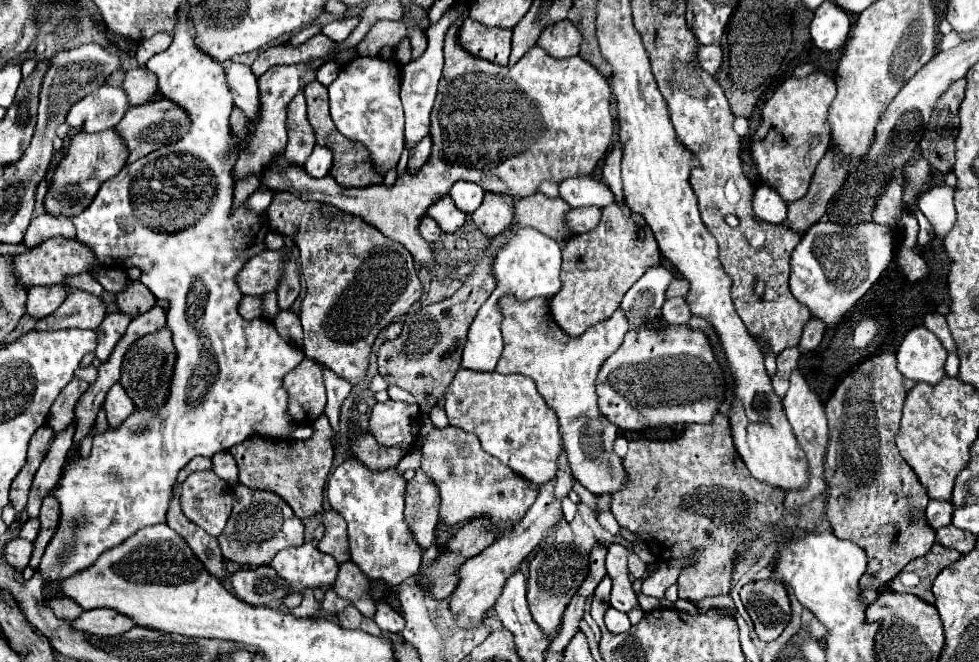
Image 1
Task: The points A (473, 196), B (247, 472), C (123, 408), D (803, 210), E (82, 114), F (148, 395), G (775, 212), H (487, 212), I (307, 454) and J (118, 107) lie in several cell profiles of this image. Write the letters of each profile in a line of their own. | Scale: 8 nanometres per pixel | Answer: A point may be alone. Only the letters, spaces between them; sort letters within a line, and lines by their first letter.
A
B I
C
D
E J
F
G
H

